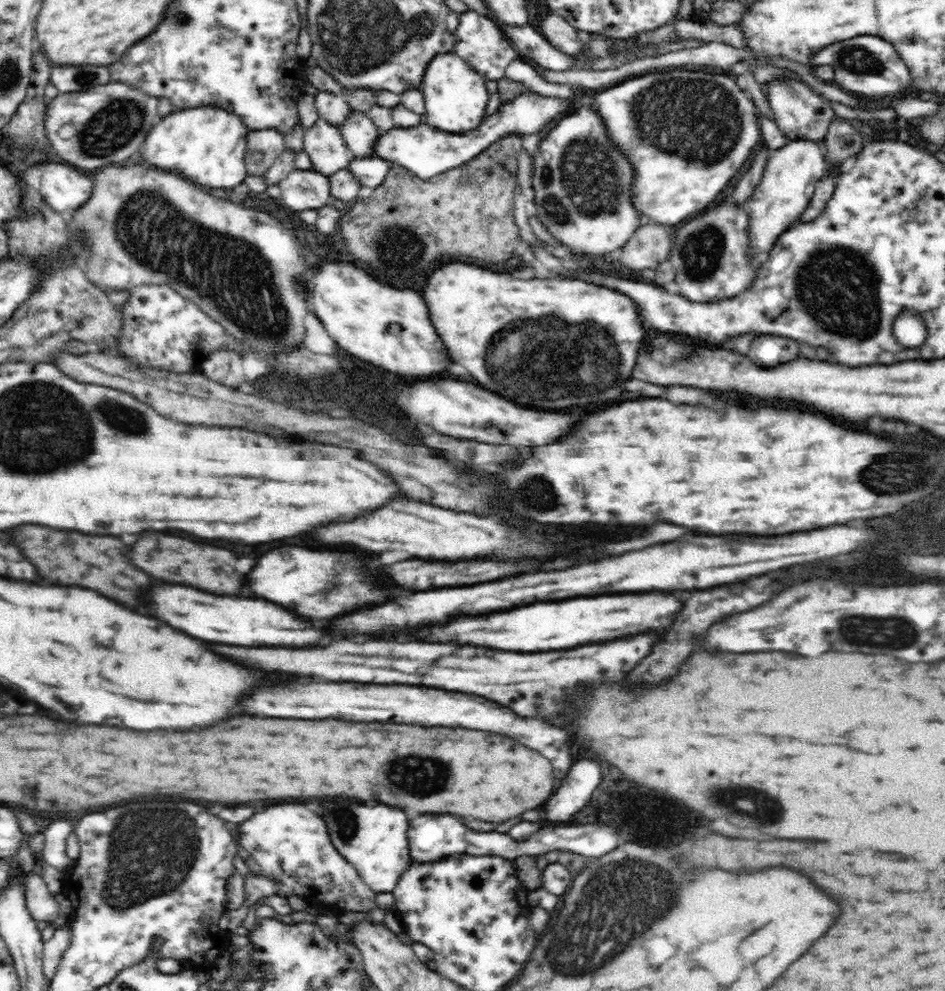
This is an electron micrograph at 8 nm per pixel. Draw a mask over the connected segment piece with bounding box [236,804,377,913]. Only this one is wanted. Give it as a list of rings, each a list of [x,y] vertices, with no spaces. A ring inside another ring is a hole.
[[[278,804],[270,806],[264,812],[254,814],[248,822],[240,822],[236,826],[240,830],[240,846],[246,849],[253,860],[263,870],[262,876],[275,882],[276,895],[282,897],[310,896],[310,892],[318,886],[332,886],[332,892],[340,898],[336,900],[341,910],[348,912],[371,912],[376,908],[376,893],[362,880],[359,872],[338,852],[338,849],[330,842],[330,836],[326,832],[326,822],[300,804]]]

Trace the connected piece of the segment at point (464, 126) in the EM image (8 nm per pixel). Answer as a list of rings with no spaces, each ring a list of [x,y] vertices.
[[[453,49],[438,53],[426,66],[422,76],[426,124],[442,132],[464,133],[474,130],[484,120],[486,104],[491,96],[486,89],[486,80],[478,74]]]

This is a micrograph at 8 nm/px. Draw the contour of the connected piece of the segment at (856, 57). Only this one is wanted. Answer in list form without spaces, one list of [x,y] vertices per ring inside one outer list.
[[[856,36],[850,40],[842,40],[820,48],[812,60],[810,67],[828,65],[834,69],[834,81],[837,86],[848,94],[866,96],[875,100],[894,98],[907,86],[912,86],[911,74],[898,51],[878,36]]]

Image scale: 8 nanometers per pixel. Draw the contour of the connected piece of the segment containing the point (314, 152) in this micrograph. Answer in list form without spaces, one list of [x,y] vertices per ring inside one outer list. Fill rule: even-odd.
[[[321,117],[305,131],[303,136],[303,151],[312,161],[312,170],[327,177],[332,172],[346,169],[350,164],[346,148],[347,144],[340,128],[328,124]]]

